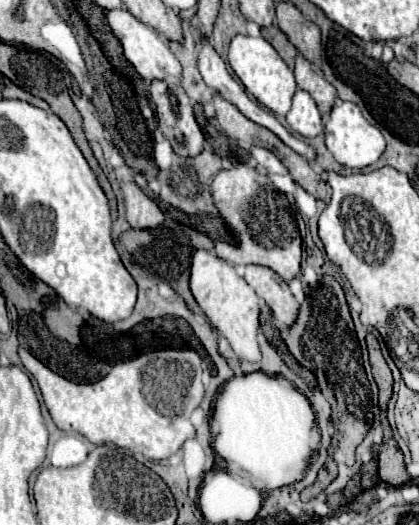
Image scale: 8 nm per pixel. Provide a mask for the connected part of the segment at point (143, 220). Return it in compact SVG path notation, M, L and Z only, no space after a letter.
M120 183L124 193L126 219L134 229L152 229L164 221L164 213L160 207L136 185L136 183Z

